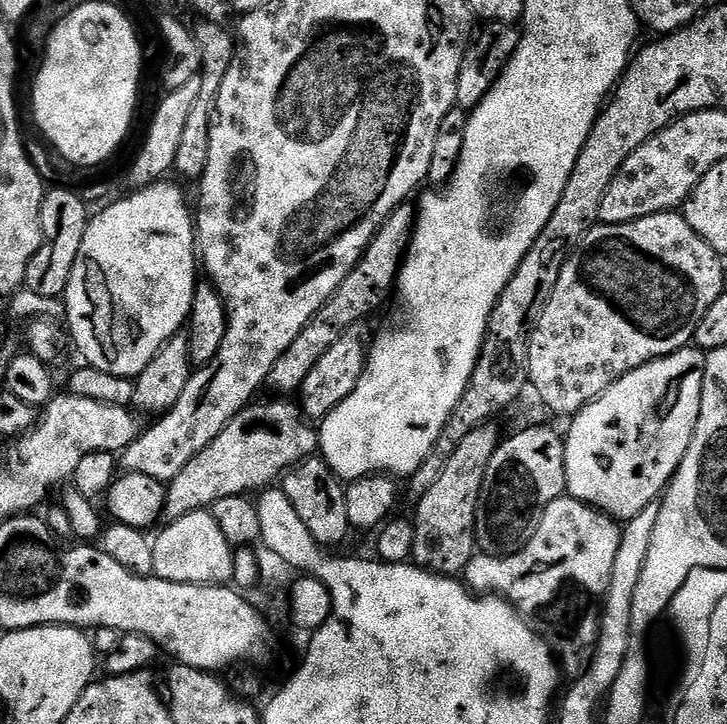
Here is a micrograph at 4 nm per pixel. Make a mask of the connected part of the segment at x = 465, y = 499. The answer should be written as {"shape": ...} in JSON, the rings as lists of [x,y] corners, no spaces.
{"shape":[[[489,422],[470,430],[444,461],[442,474],[438,474],[434,486],[415,501],[412,560],[425,572],[452,578],[463,573],[472,557],[477,555],[475,527],[480,491],[486,478],[486,466],[490,466],[490,458],[494,458],[502,439],[502,433],[494,425]]]}

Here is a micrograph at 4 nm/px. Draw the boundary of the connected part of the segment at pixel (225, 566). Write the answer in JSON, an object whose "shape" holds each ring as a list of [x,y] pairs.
{"shape":[[[211,511],[186,514],[186,518],[165,523],[156,534],[152,540],[154,574],[160,580],[224,586],[233,579],[232,571],[236,561],[234,549],[230,542],[226,542],[218,522],[214,522]]]}

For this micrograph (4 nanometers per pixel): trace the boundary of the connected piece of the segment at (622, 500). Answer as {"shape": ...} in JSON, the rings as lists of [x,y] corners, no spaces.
{"shape":[[[689,346],[679,348],[679,350],[669,356],[651,360],[649,364],[638,366],[638,370],[626,374],[621,380],[611,384],[598,399],[590,402],[581,412],[571,417],[569,424],[572,425],[568,428],[568,436],[566,432],[566,435],[563,437],[566,482],[568,483],[566,489],[567,495],[572,496],[575,500],[582,501],[584,504],[588,504],[591,508],[599,508],[604,515],[611,516],[617,522],[626,522],[630,518],[634,518],[634,514],[646,510],[646,506],[657,503],[658,497],[671,484],[672,478],[675,476],[678,466],[682,462],[682,458],[686,454],[690,442],[694,438],[694,430],[698,426],[700,407],[702,406],[702,382],[704,381],[705,359],[705,353],[701,352],[699,348]]]}

